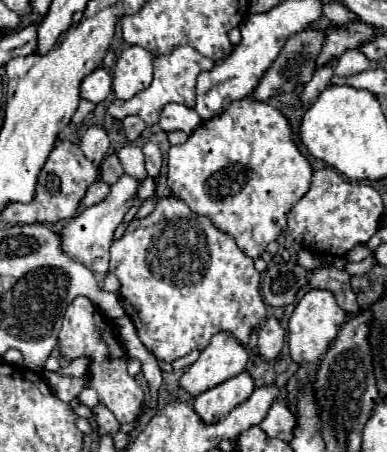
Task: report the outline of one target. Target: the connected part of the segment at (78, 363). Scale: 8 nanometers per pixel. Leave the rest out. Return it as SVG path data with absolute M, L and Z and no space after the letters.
M81 356L81 358L75 358L69 366L61 368L59 374L65 374L65 376L83 376L87 372L87 368L89 368L89 358Z

